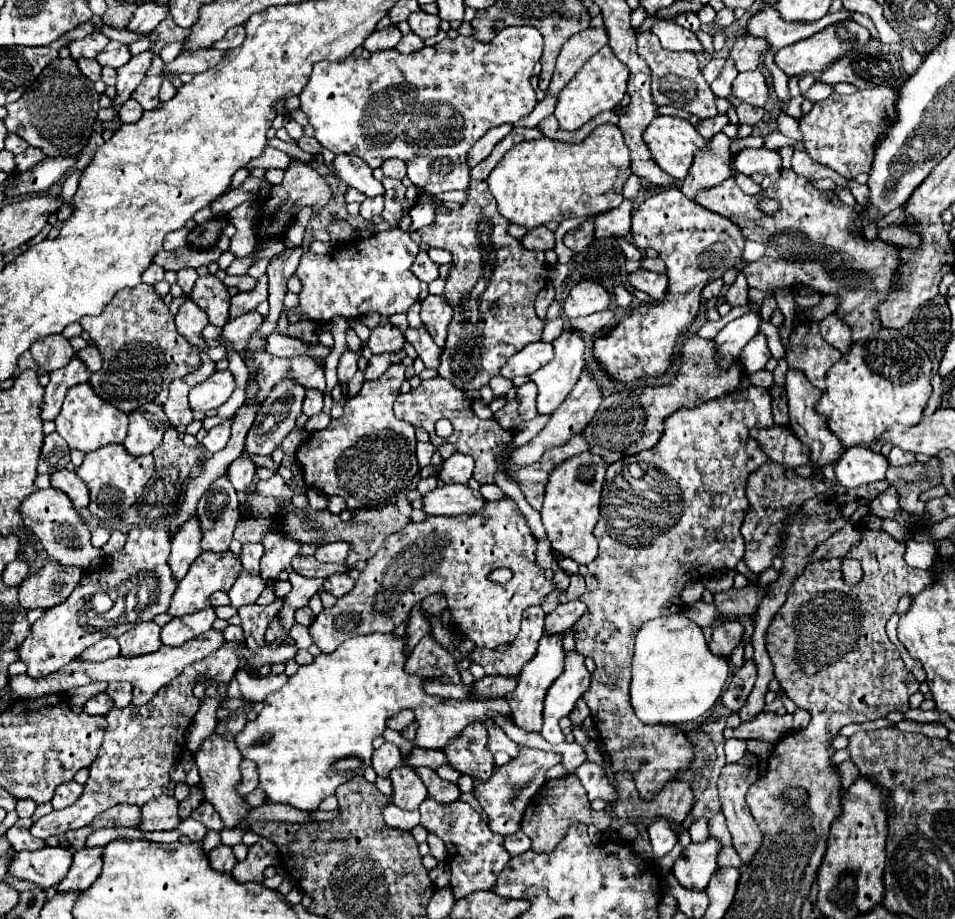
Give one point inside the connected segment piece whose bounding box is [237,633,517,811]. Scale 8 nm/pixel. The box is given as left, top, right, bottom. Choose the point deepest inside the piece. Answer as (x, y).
(329, 712)

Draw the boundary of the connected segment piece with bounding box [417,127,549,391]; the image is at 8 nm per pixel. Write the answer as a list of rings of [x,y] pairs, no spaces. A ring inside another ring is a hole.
[[[513,127],[491,155],[471,169],[471,187],[467,189],[469,199],[463,203],[461,211],[437,215],[433,225],[417,231],[429,247],[441,247],[453,253],[453,269],[449,271],[443,295],[453,303],[455,313],[449,323],[439,375],[461,391],[479,391],[499,375],[499,369],[509,357],[521,351],[527,343],[541,339],[543,321],[535,315],[533,303],[537,293],[547,285],[549,265],[545,253],[529,251],[519,239],[509,235],[507,229],[511,223],[499,215],[497,203],[487,185],[489,173],[513,145],[539,137],[543,137],[539,127]],[[489,303],[499,303],[499,315],[489,313]]]

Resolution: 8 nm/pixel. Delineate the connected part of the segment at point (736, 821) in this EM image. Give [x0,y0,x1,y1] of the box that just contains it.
[717,753,763,863]

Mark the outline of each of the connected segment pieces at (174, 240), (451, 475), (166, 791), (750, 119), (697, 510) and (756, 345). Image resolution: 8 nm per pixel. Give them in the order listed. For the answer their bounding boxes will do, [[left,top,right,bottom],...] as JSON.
[[163,227,189,251],[441,453,473,483],[31,643,241,839],[735,103,763,125],[573,387,773,801],[739,333,771,375]]

